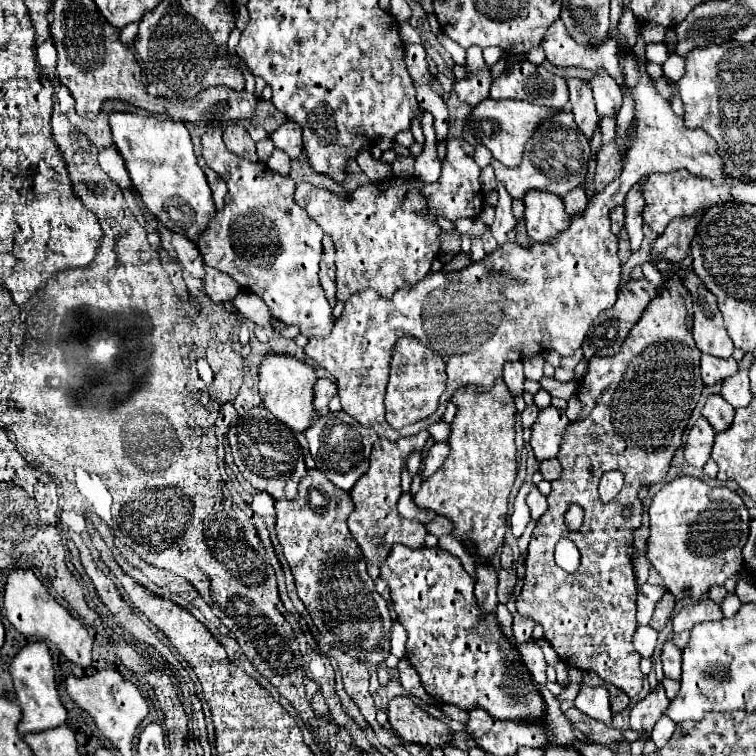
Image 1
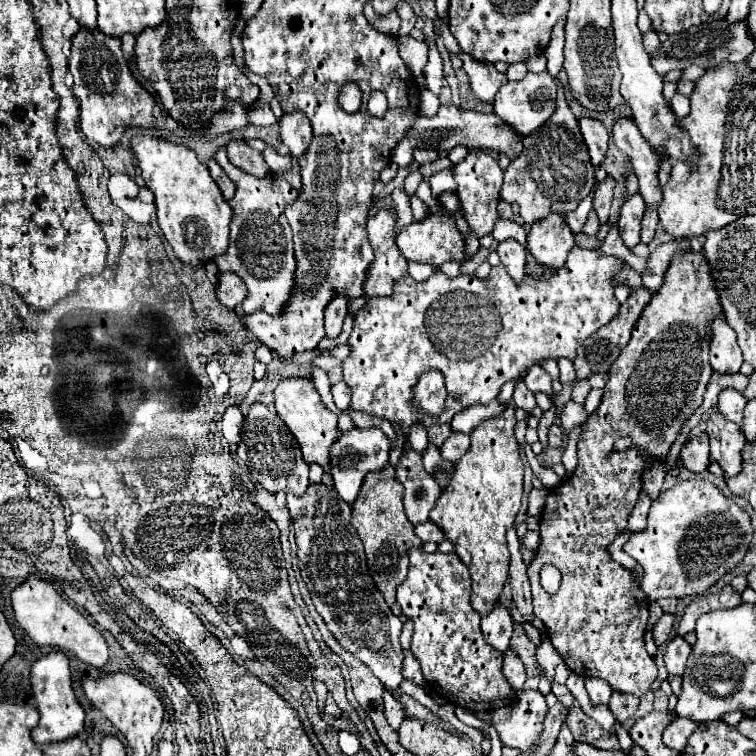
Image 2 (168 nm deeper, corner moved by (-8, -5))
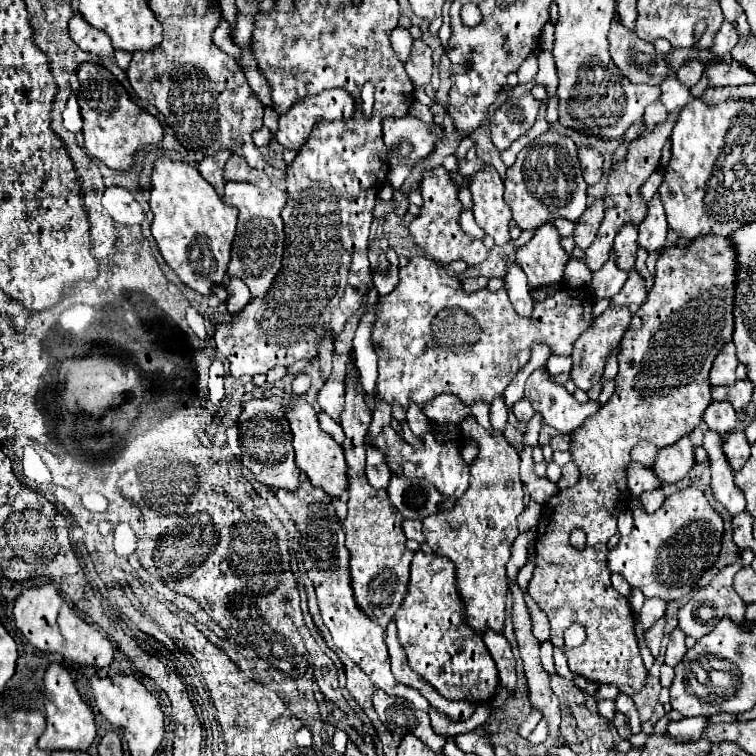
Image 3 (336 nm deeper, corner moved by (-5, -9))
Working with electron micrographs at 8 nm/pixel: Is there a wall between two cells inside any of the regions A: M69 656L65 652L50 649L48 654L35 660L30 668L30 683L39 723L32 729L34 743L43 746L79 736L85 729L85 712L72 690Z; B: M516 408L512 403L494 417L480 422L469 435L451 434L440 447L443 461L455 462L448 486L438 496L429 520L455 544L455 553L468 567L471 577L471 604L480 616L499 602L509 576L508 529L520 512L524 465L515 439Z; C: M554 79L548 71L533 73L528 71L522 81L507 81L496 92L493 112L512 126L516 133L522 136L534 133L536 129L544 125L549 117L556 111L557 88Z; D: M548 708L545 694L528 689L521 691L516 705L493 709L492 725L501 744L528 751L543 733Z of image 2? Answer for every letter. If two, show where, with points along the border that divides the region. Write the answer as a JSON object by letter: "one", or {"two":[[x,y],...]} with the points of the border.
{"A":"one","B":{"two":[[469,435],[470,443],[467,449],[455,462]]},"C":"one","D":"one"}

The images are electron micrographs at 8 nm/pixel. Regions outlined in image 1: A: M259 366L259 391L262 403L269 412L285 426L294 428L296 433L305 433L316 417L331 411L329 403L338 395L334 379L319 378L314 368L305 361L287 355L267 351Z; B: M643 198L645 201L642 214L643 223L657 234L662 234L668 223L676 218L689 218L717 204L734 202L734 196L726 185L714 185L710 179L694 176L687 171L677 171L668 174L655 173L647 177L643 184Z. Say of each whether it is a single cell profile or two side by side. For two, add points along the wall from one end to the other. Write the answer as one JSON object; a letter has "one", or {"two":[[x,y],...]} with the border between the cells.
{"A":{"two":[[319,379],[312,389],[312,406],[319,414]]},"B":"one"}

